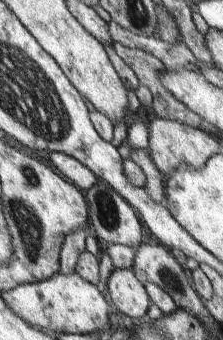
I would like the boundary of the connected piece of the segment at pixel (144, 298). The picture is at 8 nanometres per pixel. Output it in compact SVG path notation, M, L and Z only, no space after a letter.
M115 268L107 282L111 302L124 316L140 319L145 317L152 298L132 269Z

